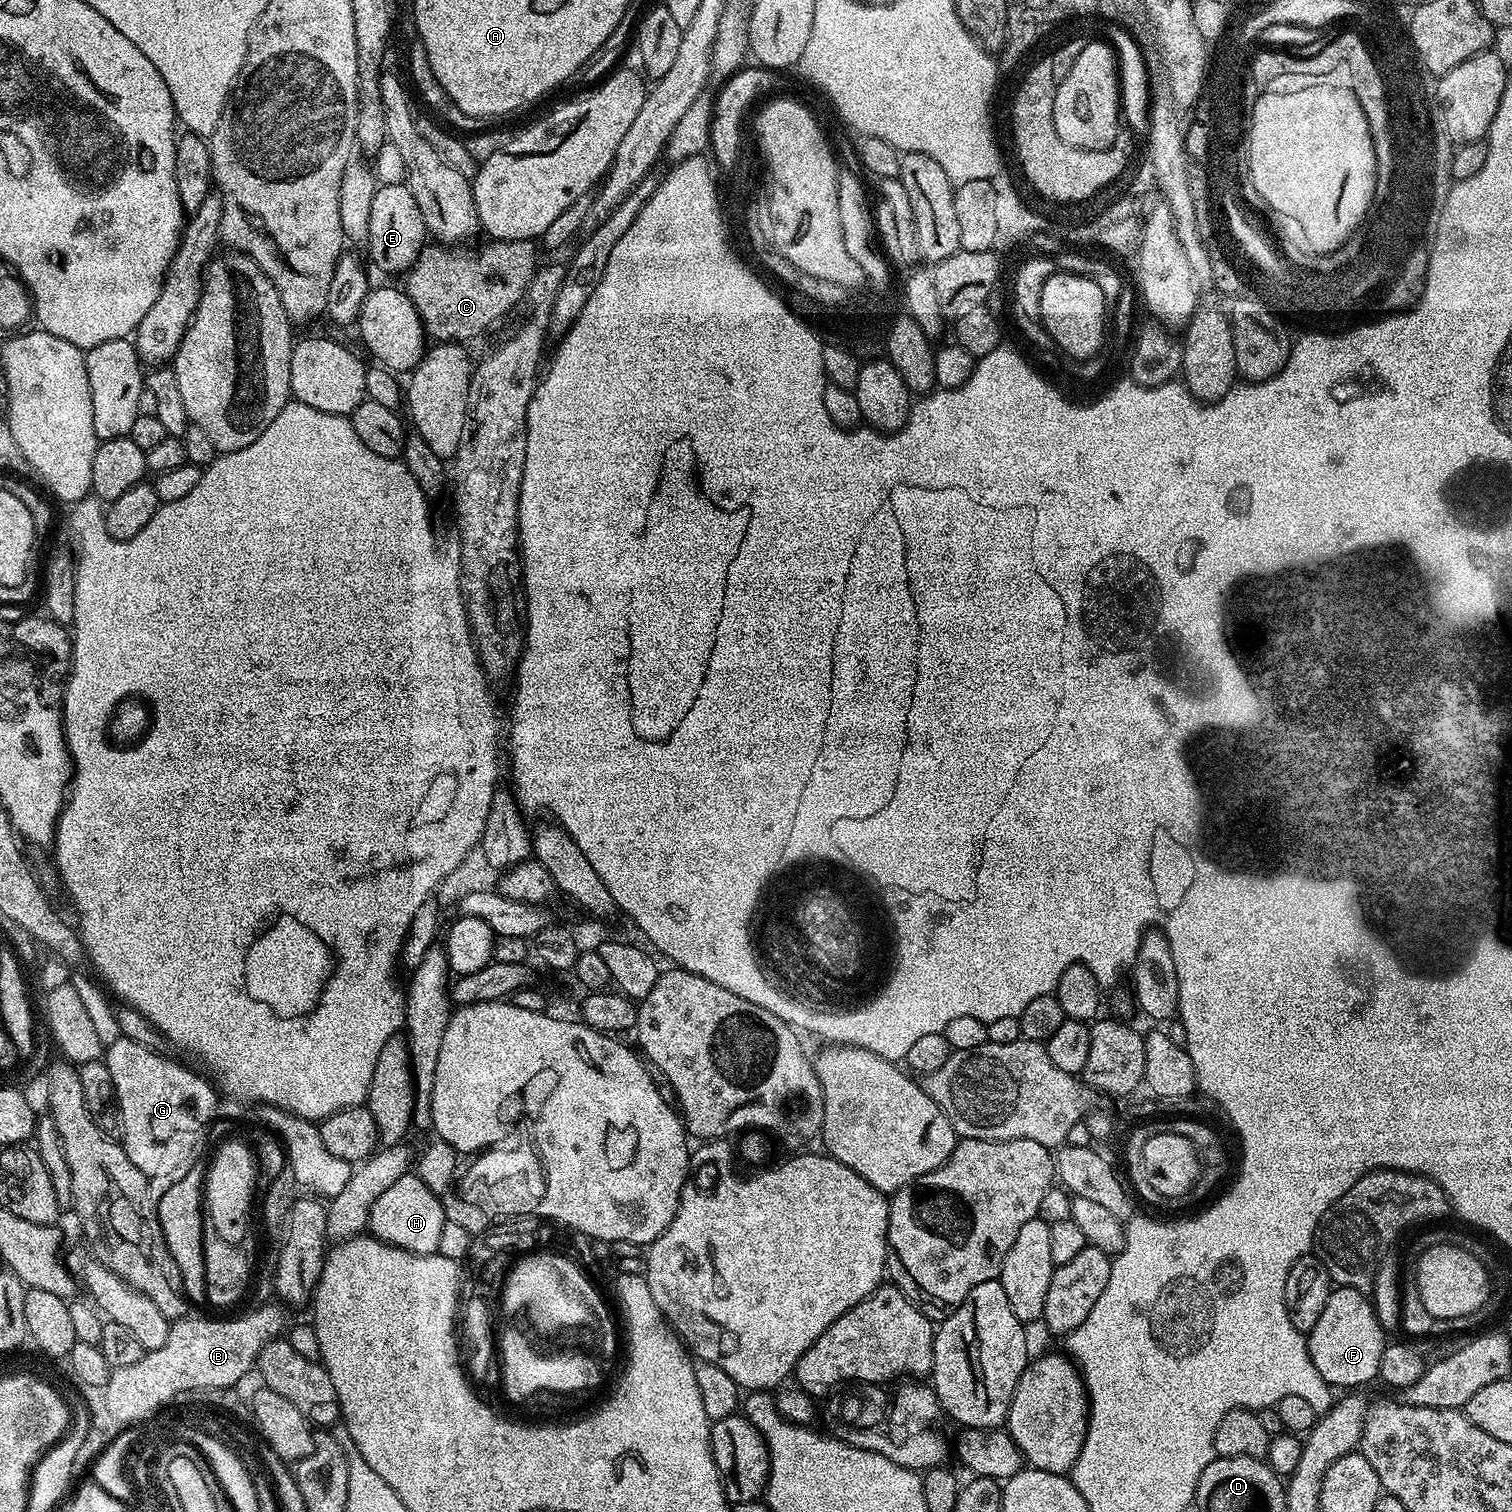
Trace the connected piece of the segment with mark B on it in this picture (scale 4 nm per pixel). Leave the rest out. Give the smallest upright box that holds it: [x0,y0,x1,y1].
[104,1304,285,1423]

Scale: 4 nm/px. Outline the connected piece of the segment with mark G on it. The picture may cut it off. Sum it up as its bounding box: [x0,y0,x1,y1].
[106,1038,218,1182]

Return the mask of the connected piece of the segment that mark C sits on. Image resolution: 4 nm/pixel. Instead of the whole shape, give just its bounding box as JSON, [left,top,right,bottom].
[402,239,538,342]

